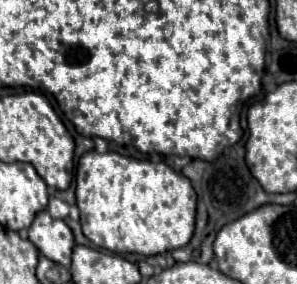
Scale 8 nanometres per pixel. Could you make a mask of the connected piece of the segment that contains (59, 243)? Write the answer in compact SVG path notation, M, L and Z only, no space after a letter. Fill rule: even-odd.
M47 210L39 212L29 226L29 240L37 246L37 250L53 262L63 266L71 264L71 250L75 246L73 232L63 220L55 220Z

